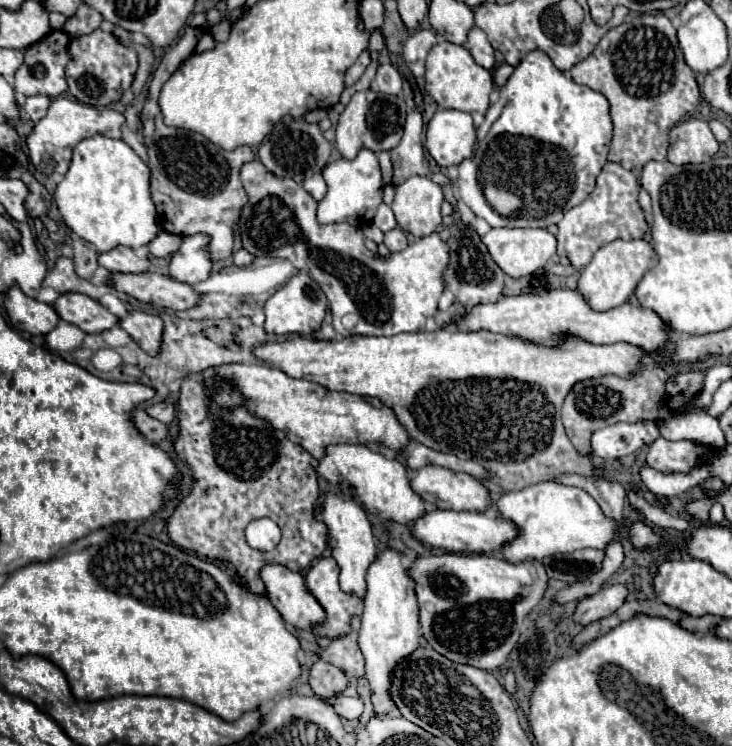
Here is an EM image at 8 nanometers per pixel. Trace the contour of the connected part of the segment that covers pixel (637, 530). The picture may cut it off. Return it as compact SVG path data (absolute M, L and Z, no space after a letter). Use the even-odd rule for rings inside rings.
M633 523L633 525L629 525L629 537L633 539L633 543L635 543L635 547L639 547L639 549L645 549L645 547L655 547L655 545L659 545L661 543L661 537L657 535L657 533L653 533L647 525L643 525L643 523Z

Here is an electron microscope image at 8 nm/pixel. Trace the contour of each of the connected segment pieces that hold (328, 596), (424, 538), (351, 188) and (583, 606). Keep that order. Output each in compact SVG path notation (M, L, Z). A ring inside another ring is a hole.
M321 557L307 569L305 575L305 587L307 591L319 601L319 605L325 609L325 621L315 629L315 635L327 637L327 639L341 639L351 633L351 619L359 617L363 613L363 599L347 595L339 587L339 567L333 557Z
M431 509L425 511L411 523L411 533L425 545L451 551L451 553L489 553L501 549L505 541L517 537L517 527L505 519L491 519L483 513L475 511L447 511L447 509Z
M361 149L355 159L335 159L323 169L323 177L327 181L327 195L319 201L317 209L317 221L323 225L329 223L351 223L353 227L365 229L371 225L373 215L381 203L383 195L383 179L381 179L381 167L379 159L371 149Z
M605 585L599 593L579 599L573 621L579 625L589 625L603 617L609 617L625 603L625 597L627 589L623 585Z

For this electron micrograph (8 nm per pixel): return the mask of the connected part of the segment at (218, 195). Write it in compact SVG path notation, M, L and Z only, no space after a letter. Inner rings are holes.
M187 25L179 41L163 55L157 71L153 73L147 103L141 113L143 137L149 153L151 167L151 195L157 207L159 225L173 235L185 237L193 233L211 235L209 253L213 261L229 259L233 255L233 227L239 221L243 205L249 201L243 183L239 179L239 169L245 161L251 161L255 155L249 145L241 145L233 151L225 151L215 143L193 131L181 131L167 127L163 123L163 113L157 105L163 83L171 77L171 69L179 69L193 53L203 53L215 47L215 39L209 29Z

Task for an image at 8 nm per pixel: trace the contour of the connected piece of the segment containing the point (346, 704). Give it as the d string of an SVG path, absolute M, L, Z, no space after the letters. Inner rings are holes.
M339 695L333 701L333 709L337 711L339 717L345 717L347 721L355 721L363 713L363 701L361 697L349 697L349 695Z

